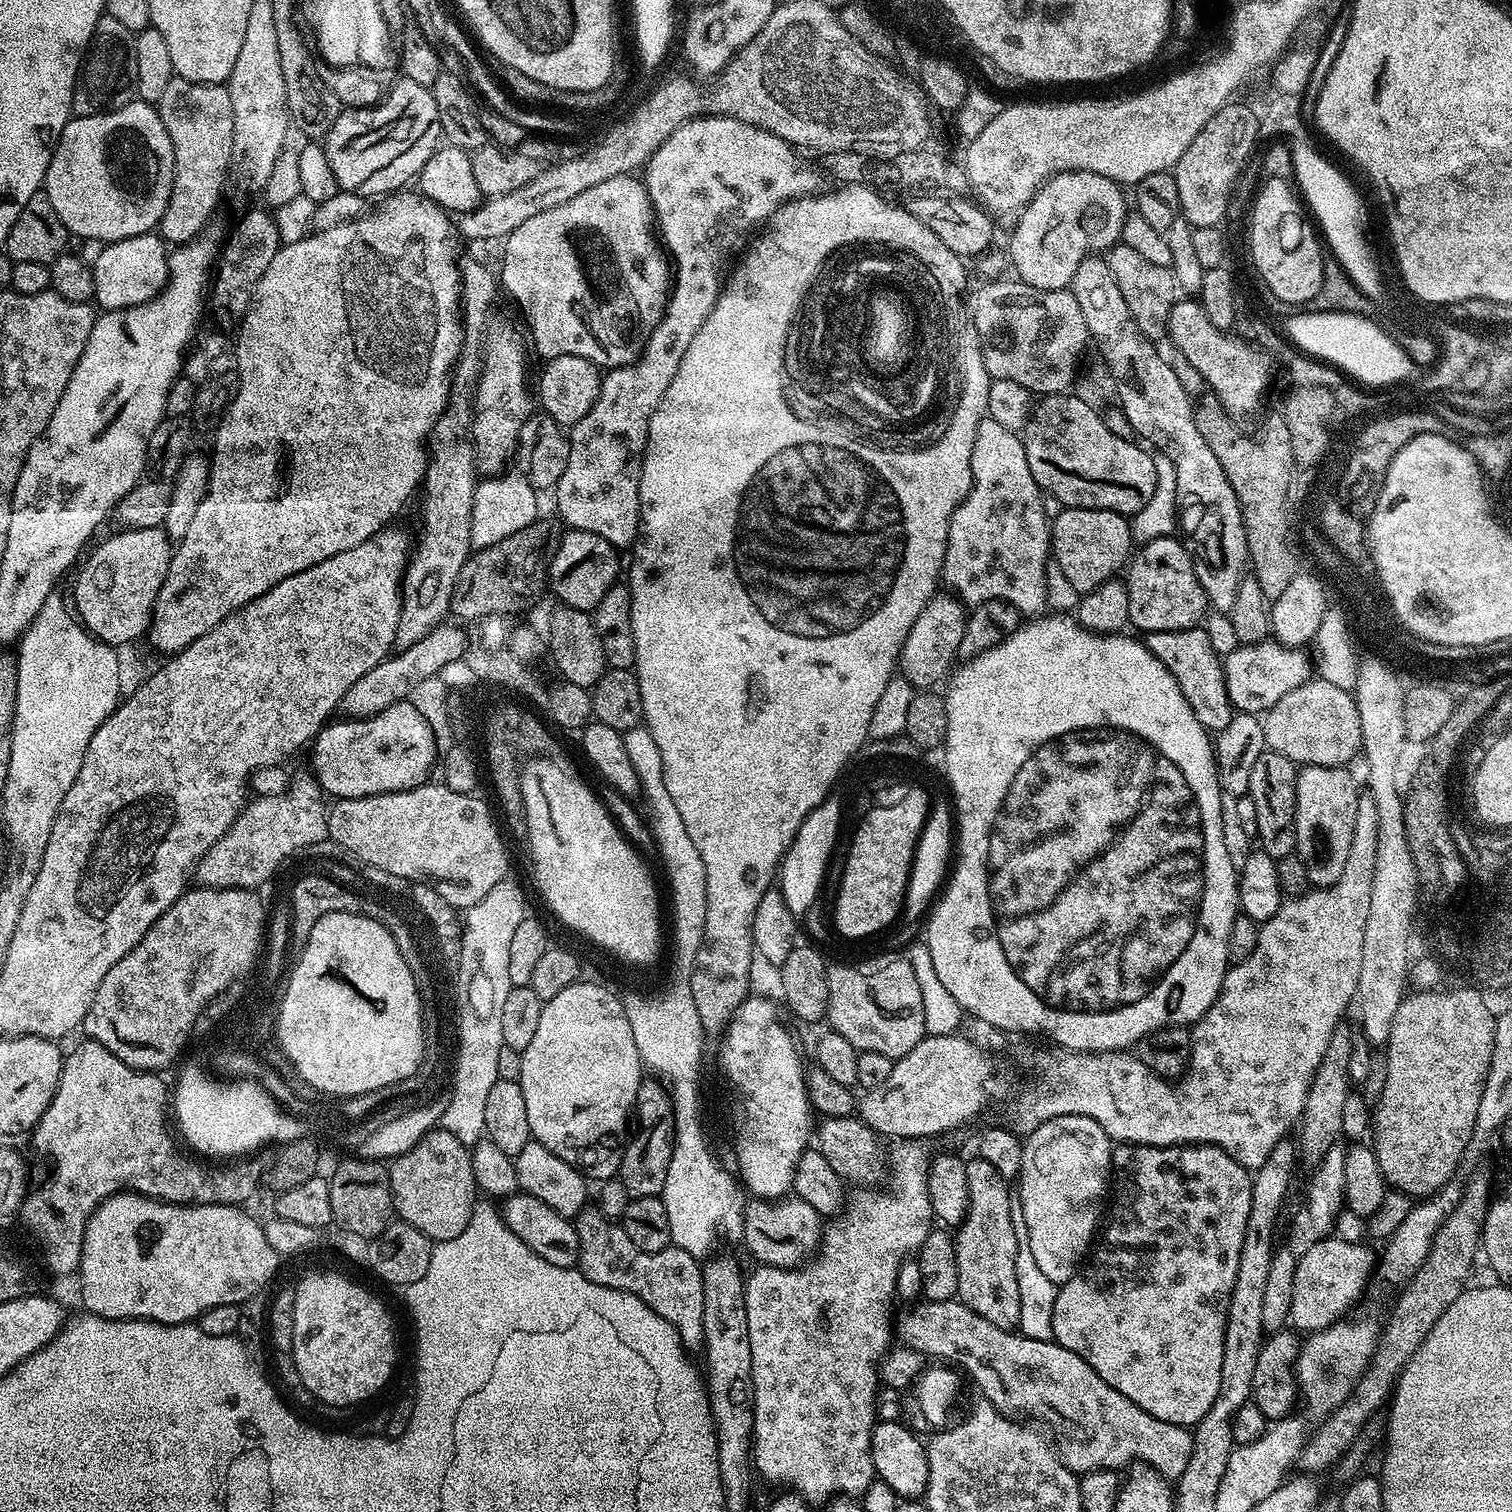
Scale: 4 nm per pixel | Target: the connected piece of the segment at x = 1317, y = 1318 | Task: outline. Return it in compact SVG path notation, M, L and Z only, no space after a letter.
M1327 1238L1307 1245L1294 1270L1293 1301L1288 1320L1300 1334L1311 1334L1337 1323L1364 1296L1364 1287L1374 1276L1374 1252L1352 1240Z

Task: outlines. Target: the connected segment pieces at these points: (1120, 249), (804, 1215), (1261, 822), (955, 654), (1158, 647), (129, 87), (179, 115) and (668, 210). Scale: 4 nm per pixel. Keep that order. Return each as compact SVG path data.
M1123 242L1108 249L1106 259L1110 274L1114 274L1118 290L1122 290L1122 298L1126 298L1126 306L1130 306L1140 333L1153 342L1159 341L1159 336L1163 337L1168 331L1170 310L1178 299L1176 279L1171 271L1162 266L1154 266L1154 262L1146 262L1146 258L1142 258L1134 246L1126 246Z
M752 1198L744 1210L742 1244L748 1247L755 1263L770 1268L795 1268L803 1265L822 1243L822 1217L810 1202L799 1198L762 1200Z
M1265 750L1254 761L1254 770L1250 770L1248 797L1254 802L1256 815L1255 839L1260 840L1259 847L1274 861L1293 855L1296 850L1296 777L1298 766L1282 754Z
M944 590L937 591L936 595L930 598L930 602L922 606L922 614L918 614L916 621L911 624L910 634L906 634L906 642L902 646L898 661L899 675L909 680L913 689L935 689L936 683L940 679L943 681L953 671L960 654L965 619L965 605Z
M1203 627L1187 628L1186 630L1162 630L1150 632L1143 637L1142 642L1170 670L1174 682L1178 682L1178 690L1190 702L1190 710L1194 710L1194 718L1202 722L1209 733L1220 732L1230 726L1234 709L1226 694L1224 681L1224 662L1222 657L1210 646L1210 638L1206 638Z
M107 14L100 17L88 50L80 61L80 73L72 95L72 116L97 116L113 112L137 99L138 50L136 33L126 30L115 18Z
M173 75L162 98L154 105L170 134L174 150L174 174L170 202L162 214L158 232L169 245L179 246L197 239L220 204L220 195L230 180L234 150L234 111L224 84L199 84Z
M701 114L692 117L691 120L687 120L682 126L678 126L678 130L674 130L674 134L670 134L670 138L666 138L666 142L662 142L658 146L656 153L644 165L642 169L644 189L652 203L652 215L655 227L658 229L658 239L665 253L670 257L670 264L674 269L674 279L668 293L668 305L664 308L664 317L654 326L652 333L648 335L648 341L644 344L644 349L640 351L640 357L632 364L605 371L600 382L598 398L594 402L594 406L590 406L590 414L586 414L586 418L582 418L582 422L571 425L570 462L566 462L566 470L562 470L562 478L558 478L554 489L556 508L560 511L558 513L559 519L569 529L577 532L598 534L598 538L606 538L606 542L610 542L612 547L617 550L623 550L624 547L627 549L629 546L635 545L640 535L640 475L642 474L642 462L644 461L644 451L646 450L648 431L650 430L650 418L654 414L654 410L658 410L658 402L662 402L662 394L666 394L674 374L678 372L678 366L682 362L690 342L694 342L694 334L698 334L702 322L706 322L710 310L716 304L716 300L720 296L721 287L726 279L726 273L729 271L730 265L733 263L737 253L749 243L750 237L757 229L772 219L772 215L783 204L787 204L789 200L799 200L801 196L810 196L821 191L821 169L817 165L816 169L814 165L807 164L799 155L803 156L793 145L786 143L782 138L778 138L766 130L762 130L758 126L747 124L733 116Z

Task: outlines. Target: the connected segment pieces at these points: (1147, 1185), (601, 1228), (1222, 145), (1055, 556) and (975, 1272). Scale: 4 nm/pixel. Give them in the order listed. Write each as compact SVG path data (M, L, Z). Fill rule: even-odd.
M1117 1143L1115 1147L1113 1147L1112 1171L1110 1176L1112 1179L1110 1188L1113 1193L1116 1191L1117 1206L1125 1208L1132 1217L1130 1217L1129 1220L1112 1220L1108 1225L1105 1223L1102 1228L1102 1235L1099 1237L1090 1259L1081 1267L1080 1271L1075 1272L1065 1284L1059 1285L1057 1298L1054 1302L1052 1339L1055 1340L1056 1343L1061 1344L1066 1350L1078 1354L1078 1358L1082 1358L1086 1361L1094 1370L1094 1374L1098 1374L1098 1378L1102 1378L1102 1382L1114 1386L1114 1390L1118 1390L1118 1394L1126 1394L1126 1398L1130 1398L1130 1402L1142 1406L1142 1410L1146 1410L1146 1414L1150 1414L1154 1418L1162 1418L1162 1422L1195 1426L1195 1424L1208 1413L1210 1406L1214 1406L1214 1398L1218 1398L1218 1386L1222 1382L1222 1350L1224 1349L1224 1335L1226 1334L1226 1314L1230 1306L1230 1294L1234 1290L1234 1278L1238 1274L1238 1254L1242 1254L1242 1238L1246 1234L1246 1218L1250 1218L1250 1190L1252 1189L1252 1177L1249 1169L1243 1168L1234 1158L1230 1158L1230 1154L1226 1154L1220 1148L1215 1148L1212 1144L1182 1144L1170 1148L1159 1148L1158 1146L1150 1146L1149 1144L1122 1143Z
M592 1206L585 1207L584 1211L575 1217L574 1223L580 1243L578 1267L585 1278L590 1282L598 1282L598 1286L610 1286L614 1290L622 1290L642 1298L642 1302L646 1302L646 1306L650 1306L650 1310L654 1310L654 1314L662 1314L662 1318L666 1318L666 1322L670 1322L678 1330L685 1349L703 1349L702 1278L704 1273L701 1261L697 1257L691 1256L686 1250L675 1246L669 1246L657 1252L638 1250L638 1246L634 1246L634 1242L630 1242L623 1226L609 1220L607 1216L602 1215L599 1210Z
M1236 103L1224 104L1222 110L1218 110L1214 118L1210 118L1210 122L1198 130L1194 142L1186 146L1186 154L1182 154L1176 163L1174 175L1178 186L1180 215L1189 220L1193 228L1223 225L1224 215L1234 200L1227 195L1228 184L1232 183L1240 162L1249 160L1254 152L1252 147L1258 144L1257 113L1253 110L1252 113L1244 104Z
M1065 508L1059 509L1057 516L1053 515L1050 520L1050 556L1066 576L1067 581L1074 586L1079 594L1093 592L1096 588L1113 579L1116 572L1129 563L1134 552L1132 538L1132 525L1129 517L1121 516L1118 512L1102 510L1101 508Z
M979 1158L969 1159L966 1163L966 1182L970 1190L970 1206L966 1218L958 1225L954 1232L956 1241L956 1261L958 1262L958 1299L961 1304L965 1304L970 1310L974 1310L974 1314L978 1314L982 1318L986 1318L986 1322L994 1322L994 1326L999 1328L1007 1328L1009 1330L1019 1329L1019 1314L1021 1313L1021 1299L1019 1297L1018 1278L1015 1274L1015 1256L1018 1254L1018 1242L1015 1241L1013 1223L1010 1222L1010 1202L1013 1193L1008 1190L1010 1188L1009 1181L1002 1178L1002 1174L998 1174L998 1170L994 1170L994 1166L990 1166L990 1162Z

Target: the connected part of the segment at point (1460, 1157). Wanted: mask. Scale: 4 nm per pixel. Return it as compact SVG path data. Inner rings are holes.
M1453 986L1449 992L1442 991L1413 991L1413 996L1405 995L1398 1006L1386 1045L1386 1086L1371 1113L1370 1147L1376 1154L1384 1183L1389 1189L1413 1198L1433 1196L1457 1175L1456 1167L1462 1164L1472 1137L1474 1118L1478 1118L1478 1102L1482 1102L1482 1090L1490 1070L1496 1029L1494 1012L1488 1009L1484 1001L1487 999L1479 991L1459 986Z

